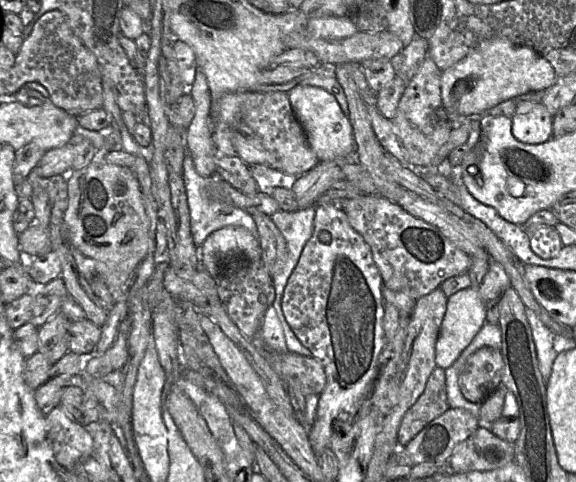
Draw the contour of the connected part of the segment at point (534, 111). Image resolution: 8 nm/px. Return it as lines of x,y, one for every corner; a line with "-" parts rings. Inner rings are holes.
536,102
530,111
513,114
512,134
523,143
544,143
552,137
553,117
542,102

